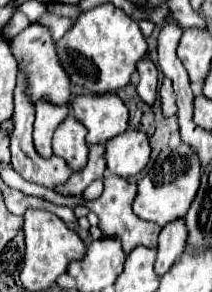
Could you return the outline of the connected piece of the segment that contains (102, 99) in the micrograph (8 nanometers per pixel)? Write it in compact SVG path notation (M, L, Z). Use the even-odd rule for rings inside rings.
M114 93L76 95L70 103L72 115L88 129L88 143L106 143L128 127L128 109Z

